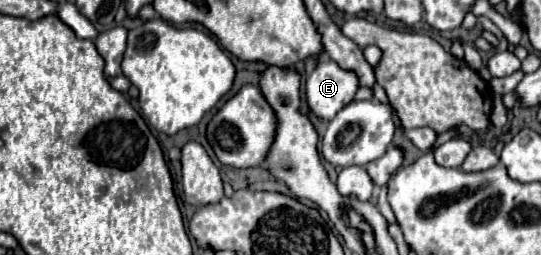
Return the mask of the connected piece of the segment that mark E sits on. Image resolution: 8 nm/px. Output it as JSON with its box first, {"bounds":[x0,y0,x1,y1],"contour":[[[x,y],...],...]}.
{"bounds":[306,60,360,120],"contour":[[[334,60],[318,62],[316,70],[306,80],[306,102],[322,120],[332,120],[340,108],[350,104],[360,88],[354,70],[340,68]]]}

